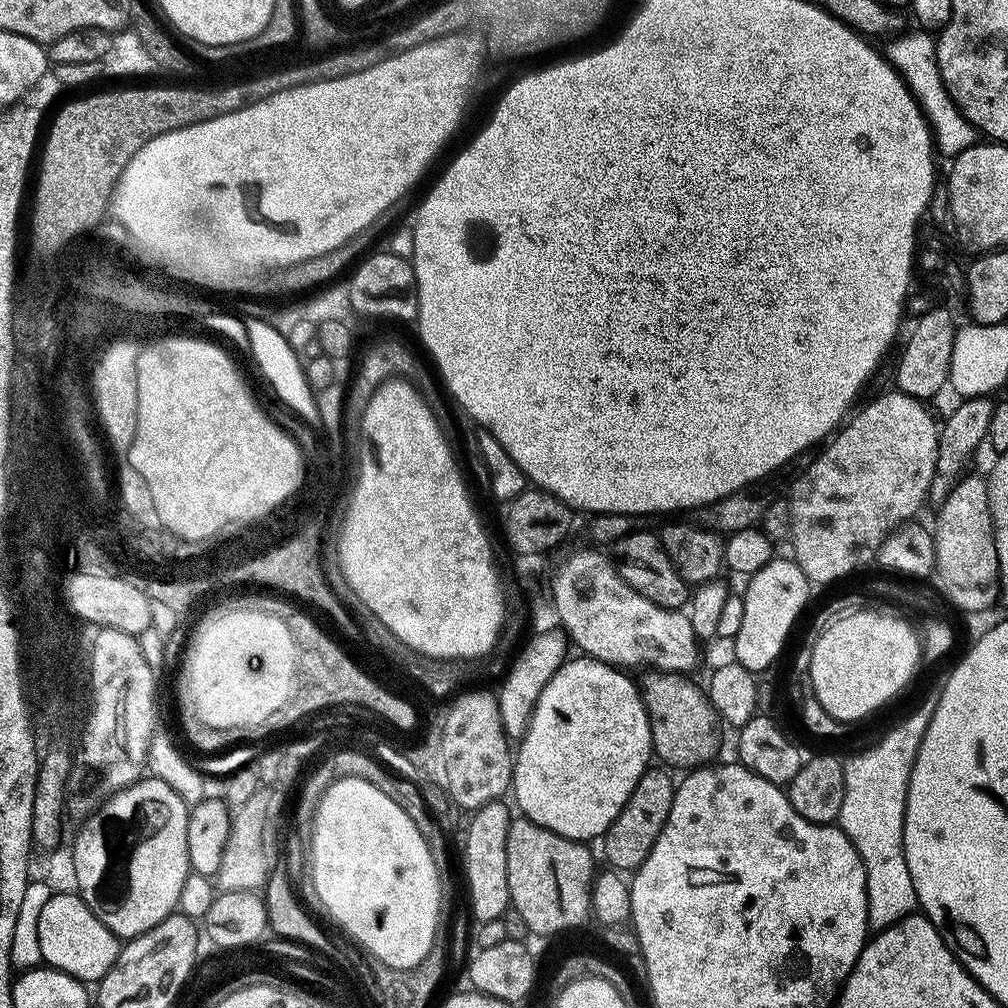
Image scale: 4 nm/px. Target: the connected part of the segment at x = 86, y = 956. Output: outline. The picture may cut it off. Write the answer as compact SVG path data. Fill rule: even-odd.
M76 894L52 895L39 919L38 939L44 955L43 963L49 969L64 972L88 986L95 985L104 980L106 974L110 974L122 949L121 941L116 935L93 914L88 903Z

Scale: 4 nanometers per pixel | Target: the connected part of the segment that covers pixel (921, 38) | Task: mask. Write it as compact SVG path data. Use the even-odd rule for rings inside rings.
M922 30L906 32L895 37L886 48L886 55L896 71L900 73L911 89L912 95L919 102L933 130L933 139L937 151L944 157L955 158L978 142L978 134L963 115L963 112L953 102L942 78L941 68L938 66L937 41L933 35Z

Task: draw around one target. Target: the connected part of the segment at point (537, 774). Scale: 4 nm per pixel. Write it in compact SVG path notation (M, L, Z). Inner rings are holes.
M591 658L569 659L564 667L554 674L552 680L543 685L540 693L540 701L534 710L532 720L528 724L528 732L518 748L518 755L514 760L514 797L520 803L520 808L525 817L540 828L554 833L565 840L577 842L599 841L608 827L622 814L626 802L630 802L630 794L638 786L638 782L650 771L650 765L654 760L654 749L652 746L652 724L648 720L648 712L644 709L644 697L641 689L632 685L631 675L625 674L621 669L614 668L610 664L603 664L600 660Z

